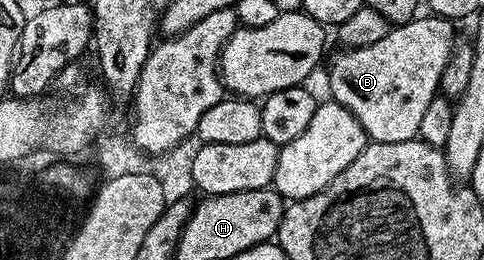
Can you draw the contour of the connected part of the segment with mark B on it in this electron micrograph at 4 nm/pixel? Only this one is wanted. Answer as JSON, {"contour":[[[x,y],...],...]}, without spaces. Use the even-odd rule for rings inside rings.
{"contour":[[[416,17],[409,23],[392,26],[388,35],[376,44],[344,50],[331,63],[331,95],[334,102],[347,107],[361,121],[368,140],[377,143],[396,143],[416,138],[421,125],[421,116],[429,109],[429,101],[437,97],[441,73],[457,46],[456,24],[450,19]]]}

